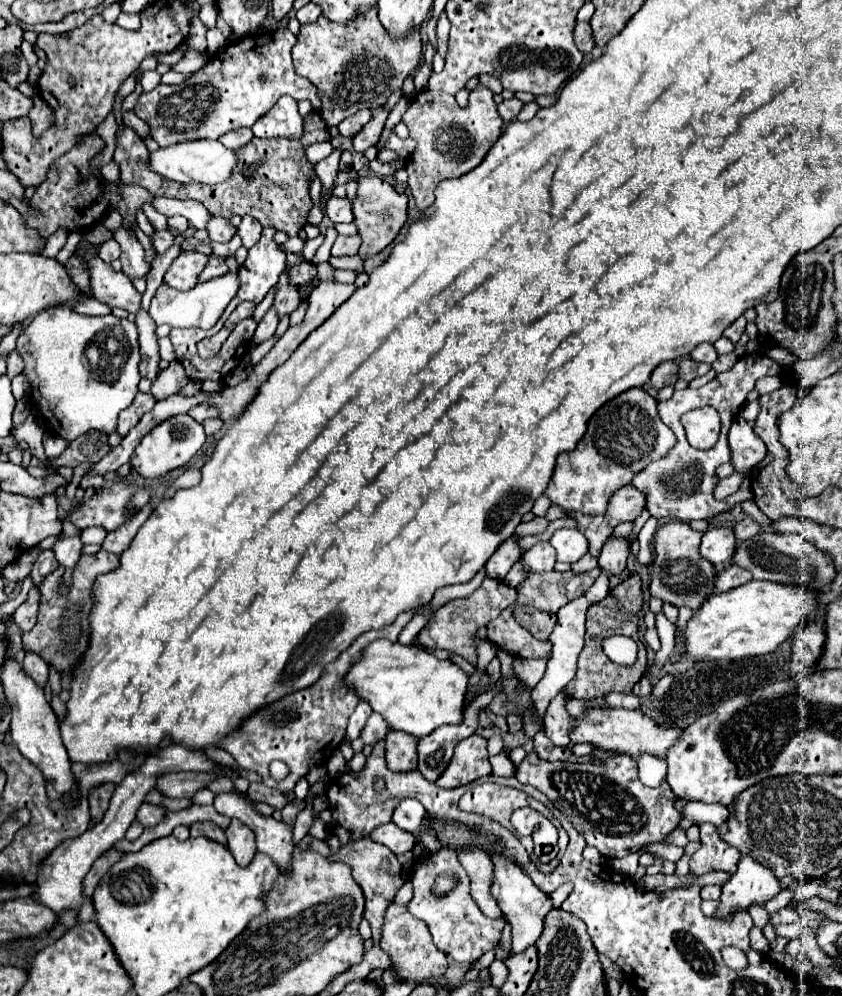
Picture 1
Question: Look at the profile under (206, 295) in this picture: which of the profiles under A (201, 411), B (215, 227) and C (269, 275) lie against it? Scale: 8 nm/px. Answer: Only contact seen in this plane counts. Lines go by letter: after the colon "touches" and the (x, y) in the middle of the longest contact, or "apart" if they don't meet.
A: apart
B: apart
C: touches (238, 285)

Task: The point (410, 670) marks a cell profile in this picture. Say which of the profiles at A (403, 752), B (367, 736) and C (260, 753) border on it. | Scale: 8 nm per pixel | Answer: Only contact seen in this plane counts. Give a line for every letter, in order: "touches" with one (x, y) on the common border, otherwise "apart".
A: touches (405, 732)
B: touches (383, 718)
C: touches (359, 660)

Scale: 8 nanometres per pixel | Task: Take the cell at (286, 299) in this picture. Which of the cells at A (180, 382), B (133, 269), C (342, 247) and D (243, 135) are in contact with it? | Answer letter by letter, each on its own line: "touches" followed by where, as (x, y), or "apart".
A: apart
B: apart
C: apart
D: apart

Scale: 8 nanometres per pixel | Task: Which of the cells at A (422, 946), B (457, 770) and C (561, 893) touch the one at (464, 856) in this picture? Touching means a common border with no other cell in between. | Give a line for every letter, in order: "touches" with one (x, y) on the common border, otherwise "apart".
A: apart
B: apart
C: apart

